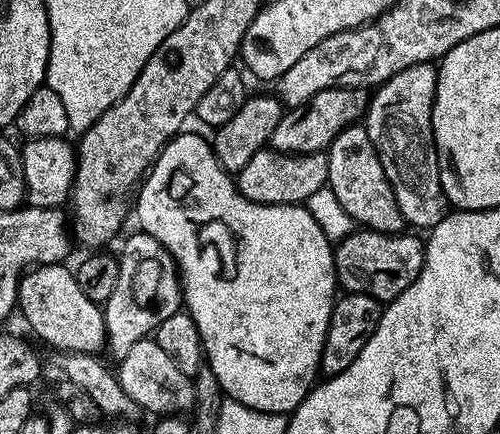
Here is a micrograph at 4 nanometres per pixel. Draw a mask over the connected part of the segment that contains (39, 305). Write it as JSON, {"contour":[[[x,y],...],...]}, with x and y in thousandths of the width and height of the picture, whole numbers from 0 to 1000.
{"contour":[[[126,606],[72,611],[38,647],[36,714],[78,781],[88,781],[118,813],[152,809],[188,818],[208,806],[214,770],[200,700],[178,694],[154,657],[148,622]]]}

